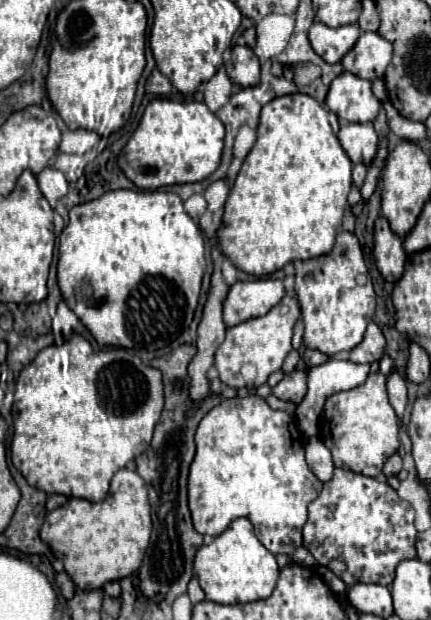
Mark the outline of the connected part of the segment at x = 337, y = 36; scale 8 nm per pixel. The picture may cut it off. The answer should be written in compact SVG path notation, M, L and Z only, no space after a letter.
M315 22L309 28L309 42L313 50L329 64L341 62L341 58L355 46L359 36L361 36L361 30L355 24L329 28L323 22Z

